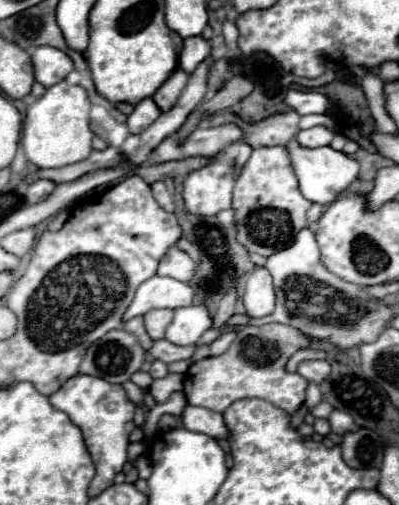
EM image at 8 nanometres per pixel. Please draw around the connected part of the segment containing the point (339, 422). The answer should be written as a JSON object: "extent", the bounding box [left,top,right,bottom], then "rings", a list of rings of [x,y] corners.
{"extent":[328,409,360,435],"rings":[[[334,409],[334,411],[330,413],[328,421],[330,421],[330,425],[332,425],[332,431],[338,433],[338,435],[344,435],[344,433],[348,433],[348,431],[360,429],[360,425],[356,425],[354,419],[350,417],[350,413],[344,413],[342,409]]]}

